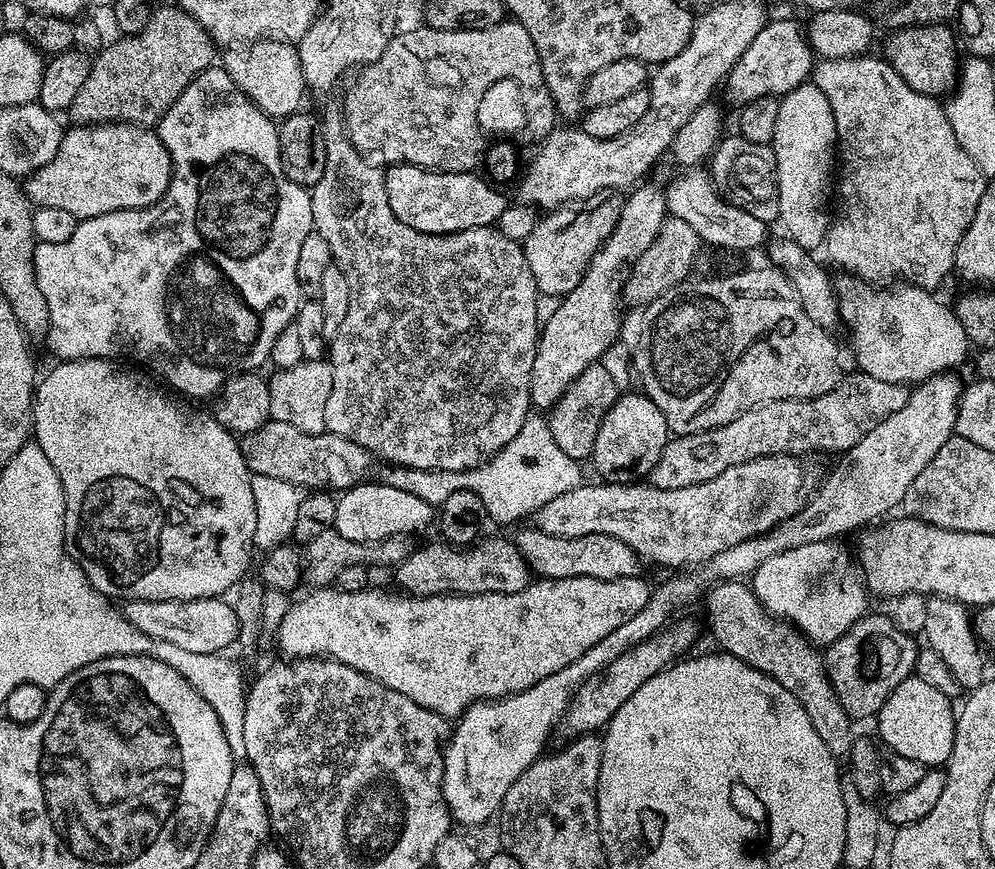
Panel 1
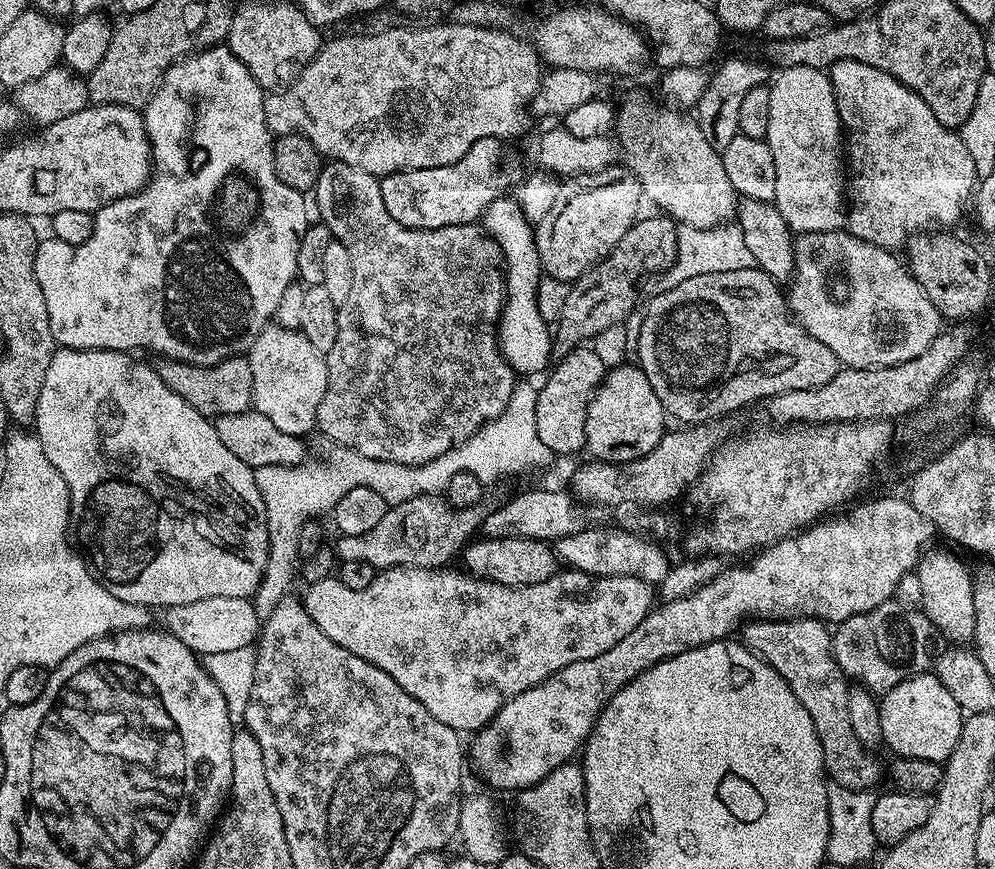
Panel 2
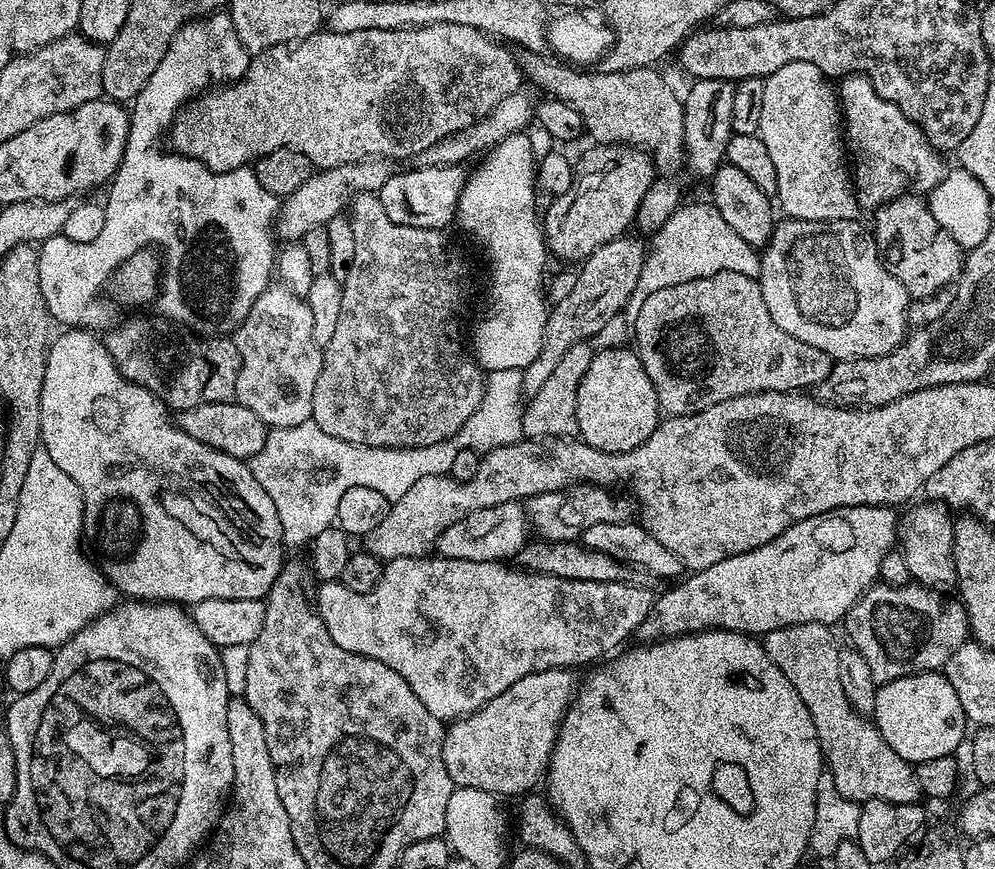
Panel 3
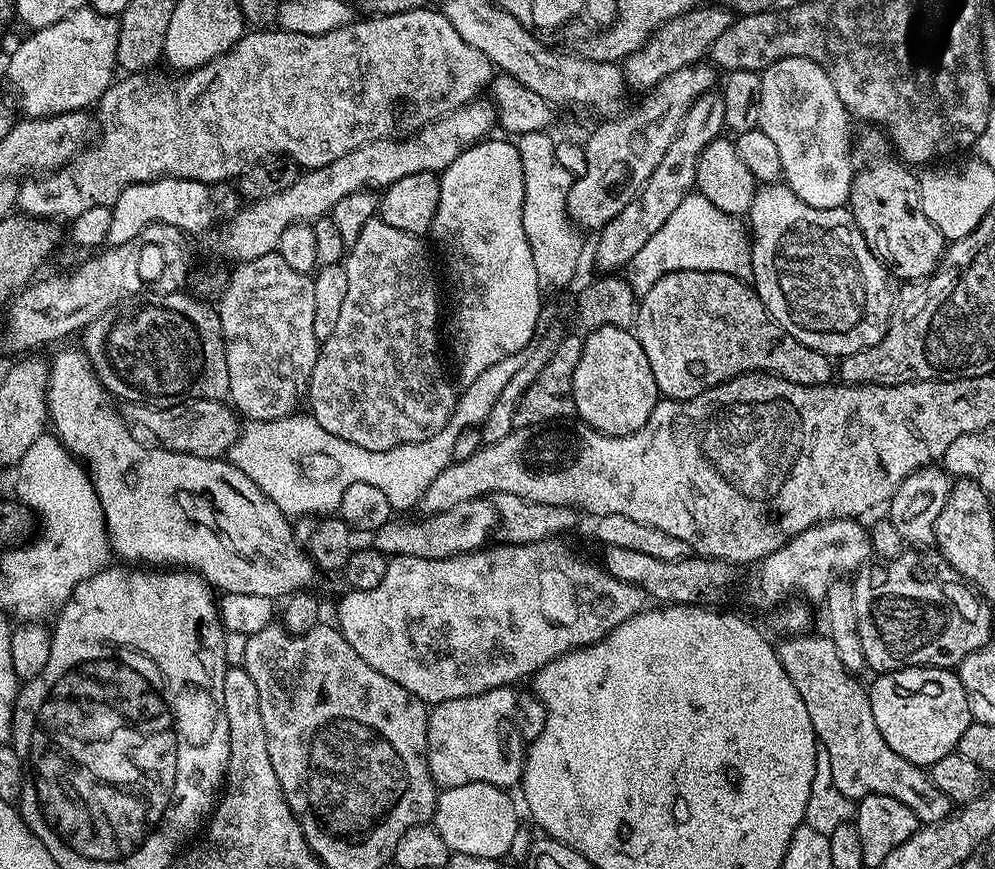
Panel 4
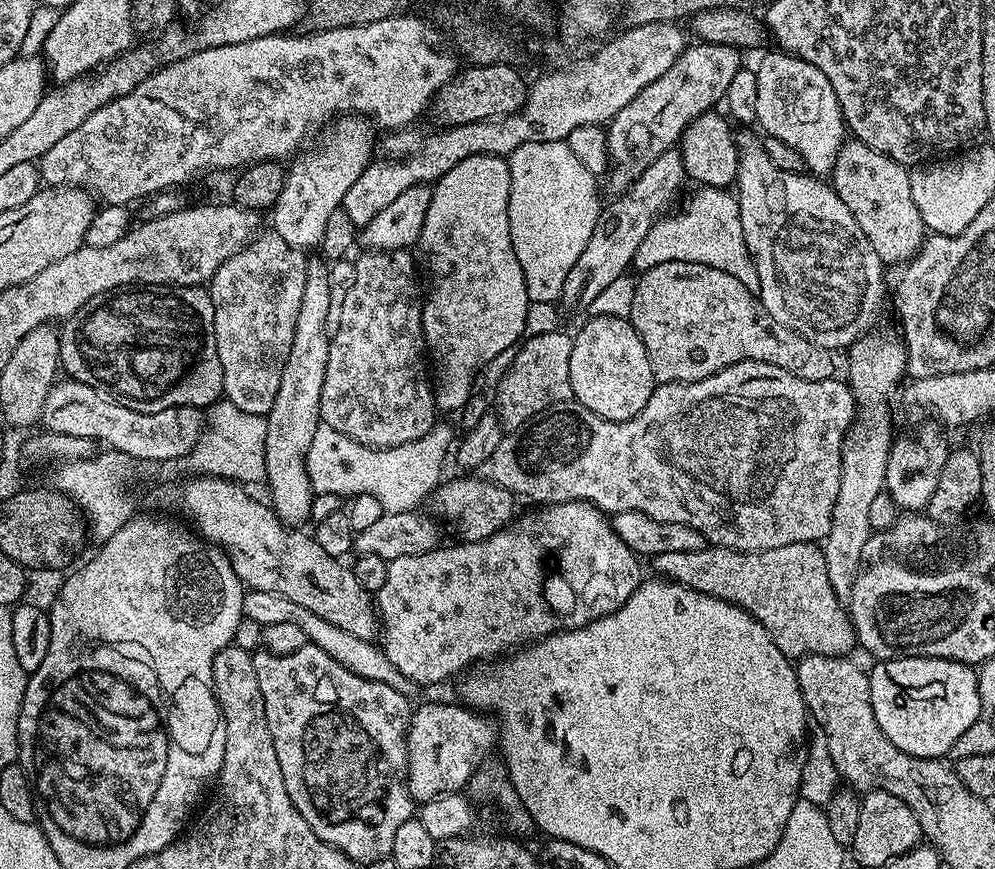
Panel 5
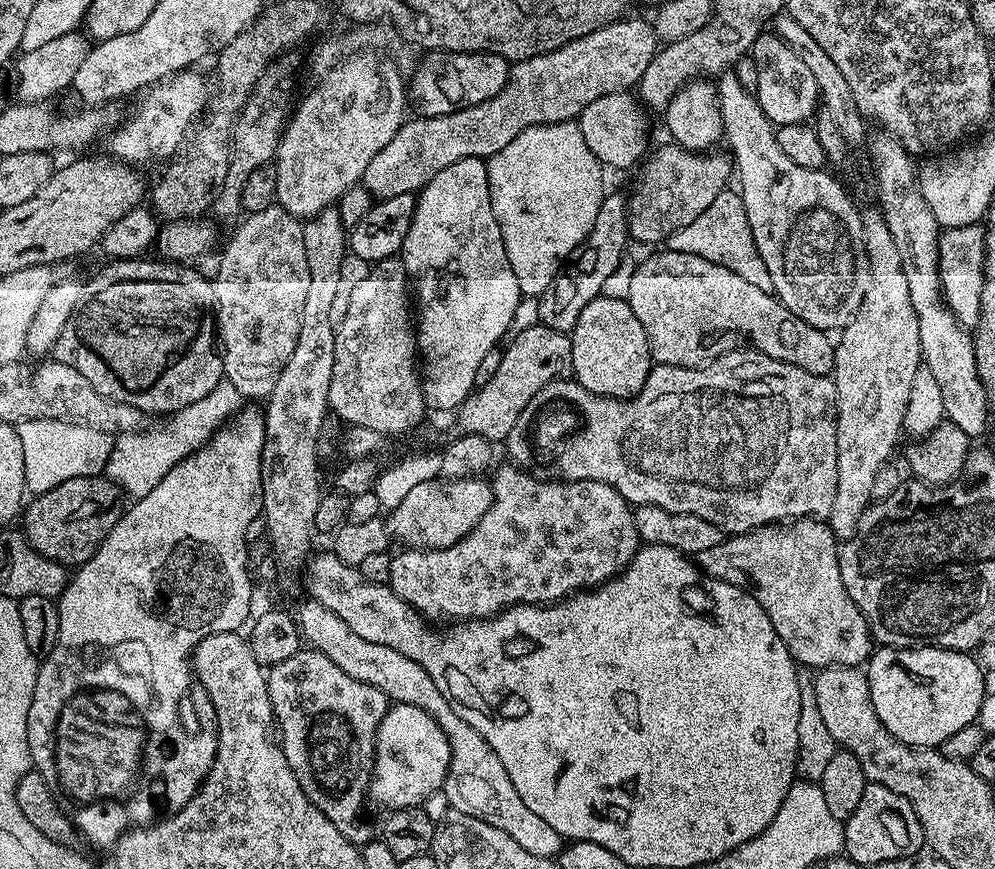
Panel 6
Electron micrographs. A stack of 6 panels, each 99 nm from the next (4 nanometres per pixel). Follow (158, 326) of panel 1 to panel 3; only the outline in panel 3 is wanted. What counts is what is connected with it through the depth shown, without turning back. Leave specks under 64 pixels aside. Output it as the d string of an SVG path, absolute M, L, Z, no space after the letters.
M217 10L190 20L180 27L178 34L174 34L166 54L162 54L162 62L158 62L158 70L150 74L150 82L146 82L135 100L131 101L124 161L107 185L108 200L103 201L106 223L102 225L102 234L98 234L94 242L70 242L70 238L61 234L39 245L38 282L42 282L42 298L46 298L48 315L55 323L57 320L64 324L60 326L68 328L111 329L117 323L118 315L115 306L106 297L100 296L104 283L108 279L109 283L119 273L120 267L131 256L138 254L138 250L153 246L162 253L162 284L165 289L168 287L168 296L161 295L158 300L159 315L177 326L183 326L189 333L219 336L235 333L250 314L254 302L270 286L274 276L278 255L274 229L281 201L270 194L266 186L262 186L251 167L215 172L193 156L160 149L160 139L165 139L181 108L213 86L227 86L242 80L249 59L250 53L238 38L227 11Z

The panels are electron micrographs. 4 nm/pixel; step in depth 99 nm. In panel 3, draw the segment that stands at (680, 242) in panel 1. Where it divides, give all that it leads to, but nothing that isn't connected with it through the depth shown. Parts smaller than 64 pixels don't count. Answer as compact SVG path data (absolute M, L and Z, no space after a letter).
M625 234L595 248L588 255L588 259L579 265L580 273L577 274L572 289L556 305L551 305L538 358L534 358L530 366L522 369L525 397L538 394L538 390L550 379L550 373L557 368L558 362L562 362L570 346L591 341L598 334L598 330L602 330L602 326L610 322L610 318L623 313L627 300L638 283L645 253L645 241L635 240L632 234Z

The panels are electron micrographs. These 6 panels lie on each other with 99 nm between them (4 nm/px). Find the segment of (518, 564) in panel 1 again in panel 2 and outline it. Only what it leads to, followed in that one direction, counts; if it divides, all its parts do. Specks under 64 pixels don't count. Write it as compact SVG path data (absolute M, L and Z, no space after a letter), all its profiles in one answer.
M485 535L465 544L462 553L463 571L490 582L498 582L502 586L538 586L538 582L546 582L546 578L554 578L561 571L560 559L556 557L556 549L549 541L522 538L521 536L503 536L494 538Z

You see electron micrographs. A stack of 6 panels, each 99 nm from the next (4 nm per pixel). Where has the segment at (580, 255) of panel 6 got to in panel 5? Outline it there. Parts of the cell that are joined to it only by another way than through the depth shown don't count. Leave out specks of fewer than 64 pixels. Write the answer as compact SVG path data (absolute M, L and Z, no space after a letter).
M675 147L668 148L621 194L609 199L601 207L598 226L594 226L594 234L590 234L590 242L586 242L586 250L574 262L566 286L562 290L560 300L572 308L587 309L598 294L602 294L605 286L610 286L614 278L625 275L633 267L635 251L643 238L649 233L657 220L665 213L664 207L676 196L676 191L686 184L684 163Z

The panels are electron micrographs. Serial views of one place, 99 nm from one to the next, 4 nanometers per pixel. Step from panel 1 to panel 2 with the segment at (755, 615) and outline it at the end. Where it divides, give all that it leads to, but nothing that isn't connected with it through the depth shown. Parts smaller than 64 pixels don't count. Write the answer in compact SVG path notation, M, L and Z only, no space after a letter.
M797 618L795 620L752 620L742 628L742 643L749 652L756 653L762 660L767 660L772 669L794 690L798 702L806 706L806 714L814 718L814 730L824 747L824 762L829 773L832 772L839 783L847 788L859 789L860 780L868 780L872 776L872 764L864 760L860 764L862 745L856 740L854 730L851 729L847 713L847 694L850 687L849 677L844 675L838 662L832 656L832 632L823 620L815 618Z

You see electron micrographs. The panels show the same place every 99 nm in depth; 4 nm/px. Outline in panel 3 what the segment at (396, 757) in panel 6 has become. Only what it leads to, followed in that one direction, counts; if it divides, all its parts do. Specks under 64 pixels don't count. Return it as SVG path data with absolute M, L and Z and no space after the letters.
M567 668L526 674L477 712L451 721L442 742L442 762L446 762L446 774L450 774L453 785L477 787L499 798L519 797L535 789L532 787L545 779L560 723L578 691L576 675Z

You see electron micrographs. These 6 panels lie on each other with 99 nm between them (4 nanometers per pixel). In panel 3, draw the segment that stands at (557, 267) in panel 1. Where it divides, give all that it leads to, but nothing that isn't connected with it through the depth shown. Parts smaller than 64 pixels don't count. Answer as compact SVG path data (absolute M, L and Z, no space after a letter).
M597 144L584 152L580 161L575 161L572 185L565 193L555 197L552 205L542 218L542 227L546 235L546 244L553 257L583 262L598 246L625 235L635 225L638 206L650 190L653 180L657 179L656 165L651 156L642 148L630 144Z

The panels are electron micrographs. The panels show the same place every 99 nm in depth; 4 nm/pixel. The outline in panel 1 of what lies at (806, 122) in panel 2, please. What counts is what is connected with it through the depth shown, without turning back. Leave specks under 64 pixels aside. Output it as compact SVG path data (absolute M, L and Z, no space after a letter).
M811 82L799 84L785 96L779 97L778 120L775 123L774 136L770 147L776 159L778 174L778 206L780 207L779 223L784 224L787 239L798 242L798 246L816 250L828 238L830 223L830 204L828 208L828 187L834 184L834 165L838 160L838 141L834 126L834 110L830 110L830 102L826 94L818 90Z

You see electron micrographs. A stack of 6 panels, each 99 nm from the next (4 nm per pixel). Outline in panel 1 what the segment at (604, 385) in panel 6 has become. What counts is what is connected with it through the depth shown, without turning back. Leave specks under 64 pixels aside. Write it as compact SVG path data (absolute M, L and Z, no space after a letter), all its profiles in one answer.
M632 391L617 395L614 406L610 406L606 418L602 418L602 426L598 426L598 438L594 438L594 450L590 457L590 464L596 467L600 475L597 477L617 484L636 482L651 474L670 439L662 410L658 410L658 406L654 406L654 402L643 391Z

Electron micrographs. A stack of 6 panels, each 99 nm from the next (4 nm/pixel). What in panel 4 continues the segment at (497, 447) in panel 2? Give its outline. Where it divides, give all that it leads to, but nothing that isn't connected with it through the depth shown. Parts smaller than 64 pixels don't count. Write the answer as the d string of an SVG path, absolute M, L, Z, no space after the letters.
M522 351L510 358L502 358L502 362L494 362L494 366L486 366L486 370L482 370L482 374L478 374L478 378L474 378L474 382L467 384L457 395L456 405L446 426L442 426L442 430L438 430L434 438L426 438L426 442L410 442L394 446L390 450L366 450L362 446L354 446L354 442L346 442L346 438L330 434L330 430L322 430L322 426L318 426L311 414L293 414L277 420L248 420L234 446L226 453L227 459L238 466L238 470L242 470L242 474L246 474L246 478L250 478L250 482L254 482L254 486L258 486L258 490L262 490L262 494L266 494L266 498L270 498L270 502L274 502L274 506L278 506L278 510L282 510L289 518L324 518L335 513L342 502L342 494L346 494L346 486L354 486L354 482L378 486L378 490L386 494L394 510L414 508L424 496L426 486L430 486L430 482L434 482L434 478L438 478L438 474L442 474L442 470L453 463L454 442L459 434L464 428L476 428L484 423L486 414L490 414L490 406L494 406L498 394L502 394L502 389L506 387L506 382L510 382L510 377L522 367L522 362L526 362L527 357L527 351Z

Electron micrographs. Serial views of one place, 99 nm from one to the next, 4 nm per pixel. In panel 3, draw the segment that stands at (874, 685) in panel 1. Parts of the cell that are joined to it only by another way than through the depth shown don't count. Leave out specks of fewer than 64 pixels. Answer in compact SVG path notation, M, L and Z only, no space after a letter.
M877 582L864 593L842 621L851 647L866 658L877 685L889 684L903 676L943 669L950 654L969 639L968 611L959 599L939 600L933 589L909 582L890 586Z

